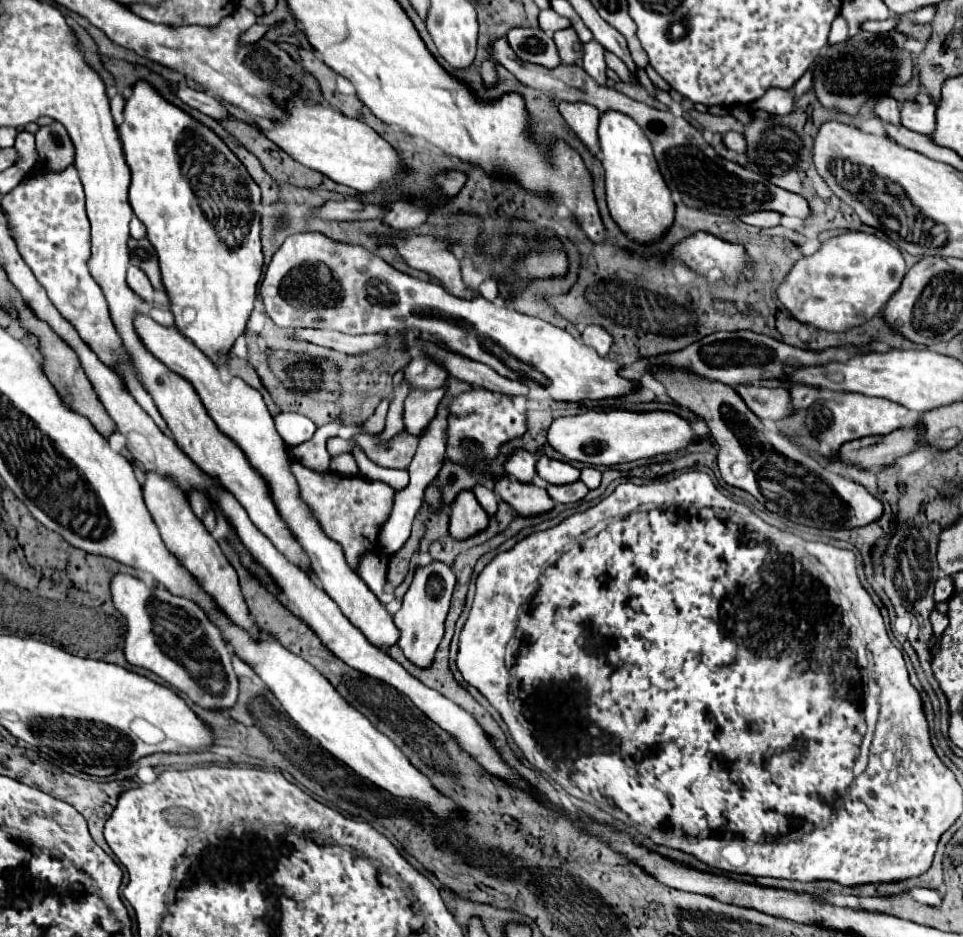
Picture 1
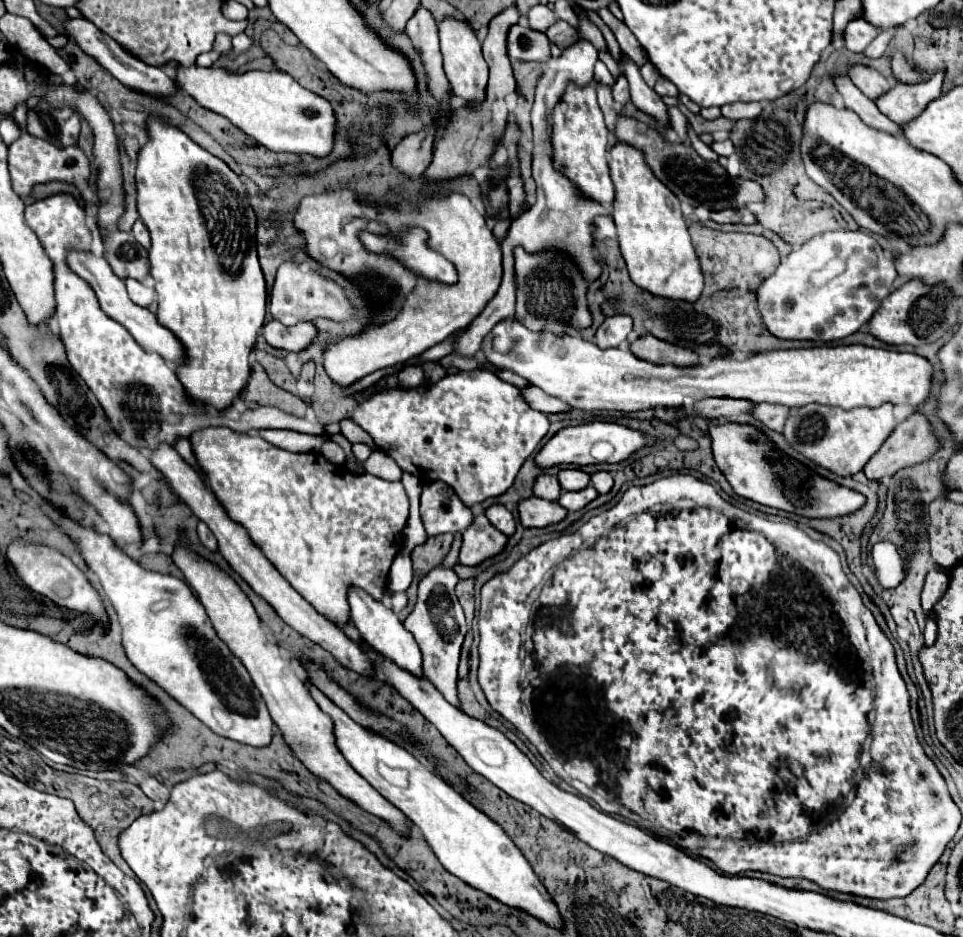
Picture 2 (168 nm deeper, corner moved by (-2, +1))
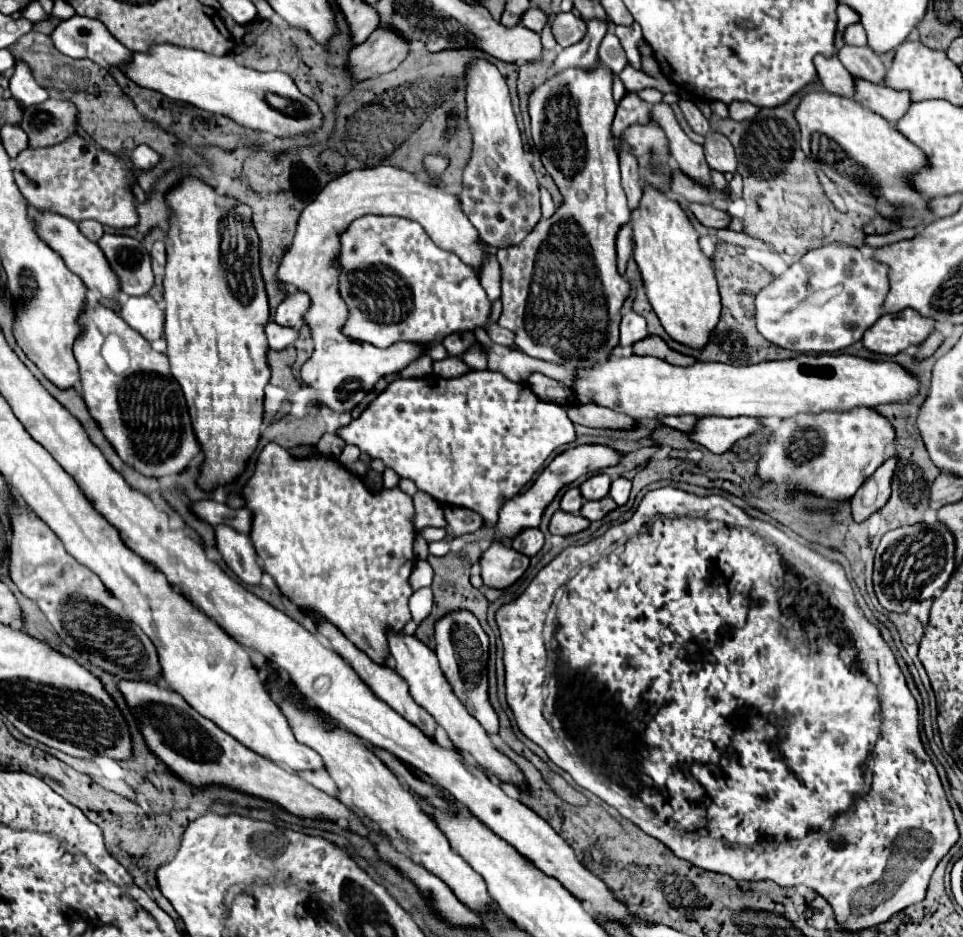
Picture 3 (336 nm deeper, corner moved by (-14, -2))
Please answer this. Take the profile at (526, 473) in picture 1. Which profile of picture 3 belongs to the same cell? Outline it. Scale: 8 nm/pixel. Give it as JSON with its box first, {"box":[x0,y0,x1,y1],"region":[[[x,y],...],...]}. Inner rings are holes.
{"box":[561,489,583,513],"region":[[[567,489],[567,493],[561,499],[561,509],[567,513],[579,513],[581,505],[583,505],[583,497],[579,489]]]}

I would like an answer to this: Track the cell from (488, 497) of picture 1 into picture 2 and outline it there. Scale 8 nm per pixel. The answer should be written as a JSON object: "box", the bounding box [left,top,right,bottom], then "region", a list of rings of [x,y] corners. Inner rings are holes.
{"box":[485,504,515,536],"region":[[[493,504],[485,510],[485,516],[489,518],[489,522],[501,530],[505,536],[511,536],[515,532],[515,520],[511,516],[511,512],[503,506],[503,504]]]}

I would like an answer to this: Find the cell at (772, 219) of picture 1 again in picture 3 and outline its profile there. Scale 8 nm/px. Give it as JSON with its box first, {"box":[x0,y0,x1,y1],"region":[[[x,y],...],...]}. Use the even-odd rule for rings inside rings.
{"box":[689,203,729,229],"region":[[[691,203],[689,209],[699,219],[699,223],[705,225],[705,227],[717,227],[717,229],[721,229],[721,227],[729,225],[729,213],[719,211],[715,207],[711,207],[711,205],[699,205],[699,203],[695,205],[695,203]]]}

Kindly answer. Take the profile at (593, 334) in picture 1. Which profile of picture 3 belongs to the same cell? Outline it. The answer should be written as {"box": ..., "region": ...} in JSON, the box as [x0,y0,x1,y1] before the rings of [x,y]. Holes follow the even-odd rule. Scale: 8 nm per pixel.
{"box":[621,311,649,347],"region":[[[631,311],[631,313],[623,315],[623,319],[621,319],[621,347],[633,345],[639,339],[645,339],[647,335],[649,335],[647,323],[639,313]]]}

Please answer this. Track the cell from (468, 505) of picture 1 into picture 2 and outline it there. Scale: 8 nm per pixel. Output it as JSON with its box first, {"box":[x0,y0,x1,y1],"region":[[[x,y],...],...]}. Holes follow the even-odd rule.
{"box":[459,514,507,566],"region":[[[477,514],[471,526],[463,532],[459,562],[467,566],[475,566],[485,558],[491,558],[503,550],[507,536],[493,528],[485,514]]]}

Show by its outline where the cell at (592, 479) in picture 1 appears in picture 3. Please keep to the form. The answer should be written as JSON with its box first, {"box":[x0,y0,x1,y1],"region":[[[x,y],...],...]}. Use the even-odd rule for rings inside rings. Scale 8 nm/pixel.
{"box":[609,477,631,507],"region":[[[619,477],[619,479],[613,481],[611,491],[609,491],[609,497],[621,507],[621,505],[627,503],[627,499],[629,499],[629,491],[631,491],[631,481]]]}

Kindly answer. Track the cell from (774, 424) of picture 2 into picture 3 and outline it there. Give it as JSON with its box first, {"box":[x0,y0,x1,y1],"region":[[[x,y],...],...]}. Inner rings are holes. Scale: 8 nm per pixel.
{"box":[689,417,761,455],"region":[[[699,417],[689,431],[689,439],[703,445],[715,455],[731,449],[737,439],[743,439],[757,431],[761,419],[753,417]]]}

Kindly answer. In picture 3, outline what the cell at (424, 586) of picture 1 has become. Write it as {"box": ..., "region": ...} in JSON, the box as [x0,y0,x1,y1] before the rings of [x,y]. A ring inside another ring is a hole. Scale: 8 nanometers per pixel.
{"box":[435,611,499,735],"region":[[[455,611],[445,615],[435,623],[435,641],[437,641],[437,659],[445,679],[449,681],[457,699],[465,709],[483,725],[491,735],[499,731],[499,715],[489,701],[487,691],[487,661],[489,661],[489,637],[481,629],[479,621],[469,611]]]}

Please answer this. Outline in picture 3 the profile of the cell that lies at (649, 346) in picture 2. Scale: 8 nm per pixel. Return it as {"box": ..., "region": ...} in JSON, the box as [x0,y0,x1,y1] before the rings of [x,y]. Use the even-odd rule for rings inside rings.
{"box":[633,335,695,365],"region":[[[649,335],[647,339],[641,339],[639,343],[633,345],[633,353],[635,355],[651,355],[651,357],[657,357],[657,359],[663,359],[671,365],[691,365],[695,363],[693,357],[687,357],[687,355],[681,355],[673,349],[667,347],[667,343],[655,335]]]}

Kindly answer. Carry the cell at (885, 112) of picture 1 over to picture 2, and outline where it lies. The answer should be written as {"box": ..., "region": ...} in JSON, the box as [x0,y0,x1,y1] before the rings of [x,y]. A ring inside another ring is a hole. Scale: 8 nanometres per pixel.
{"box":[849,66,889,100],"region":[[[853,66],[851,72],[849,72],[853,84],[869,98],[869,100],[877,100],[877,96],[881,96],[883,92],[889,92],[889,82],[877,72],[877,70],[871,70],[871,68],[865,68],[865,66]]]}

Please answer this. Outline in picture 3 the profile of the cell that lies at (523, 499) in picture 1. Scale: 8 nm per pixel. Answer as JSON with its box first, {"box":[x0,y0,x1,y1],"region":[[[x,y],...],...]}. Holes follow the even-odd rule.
{"box":[549,511,589,537],"region":[[[557,511],[549,523],[549,531],[553,535],[561,535],[561,537],[567,537],[567,535],[575,535],[583,529],[589,527],[589,521],[581,515],[573,515],[573,513],[565,513],[565,511]]]}

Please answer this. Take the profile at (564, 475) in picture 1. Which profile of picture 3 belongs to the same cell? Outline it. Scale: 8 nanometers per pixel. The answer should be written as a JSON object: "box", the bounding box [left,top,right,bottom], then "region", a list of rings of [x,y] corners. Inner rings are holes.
{"box":[581,473,611,501],"region":[[[597,473],[597,475],[591,475],[589,479],[585,479],[581,483],[581,495],[589,501],[599,501],[603,497],[607,497],[609,493],[609,487],[611,487],[611,477],[605,475],[605,473]]]}

